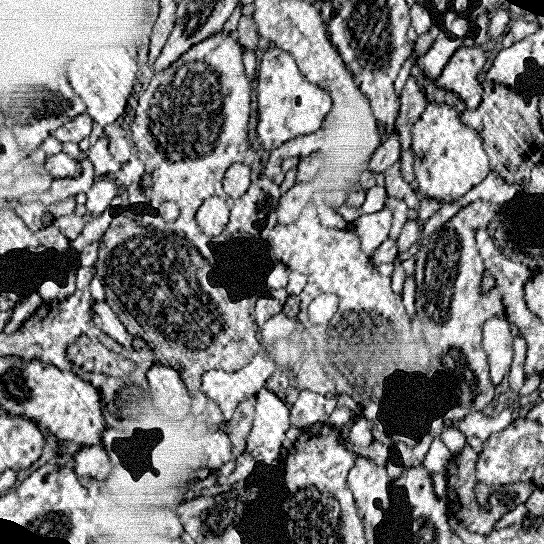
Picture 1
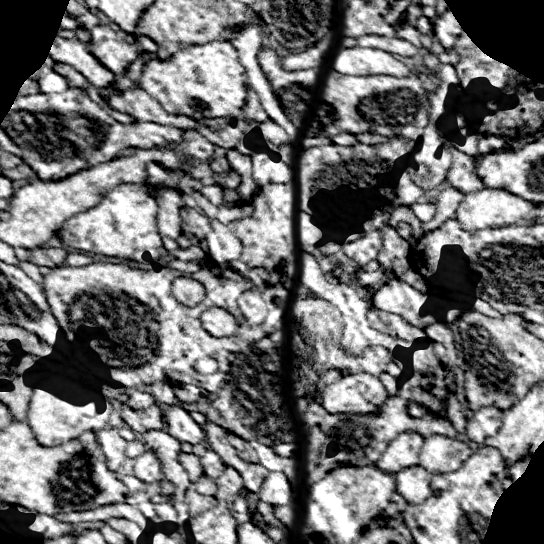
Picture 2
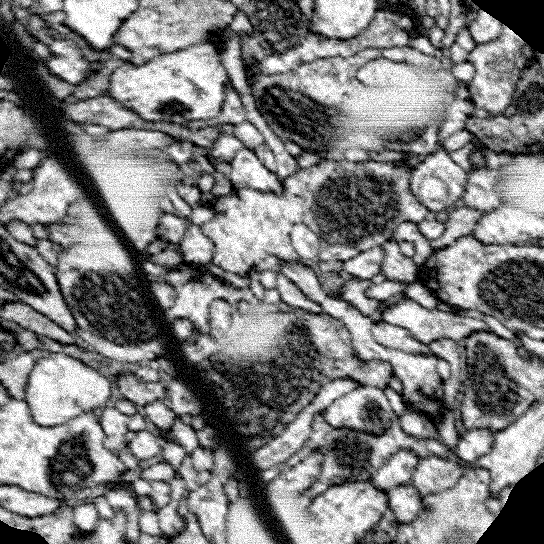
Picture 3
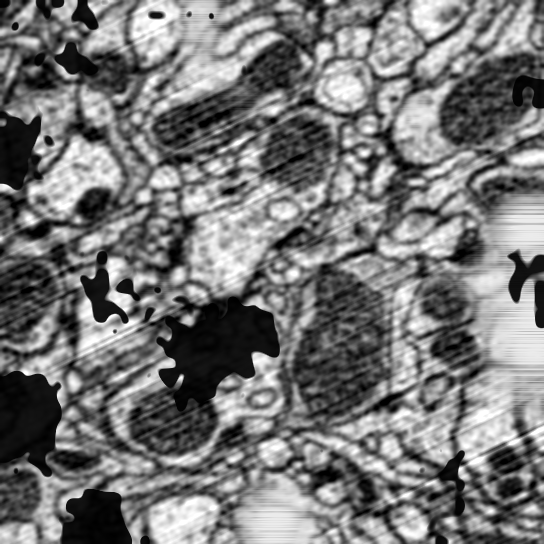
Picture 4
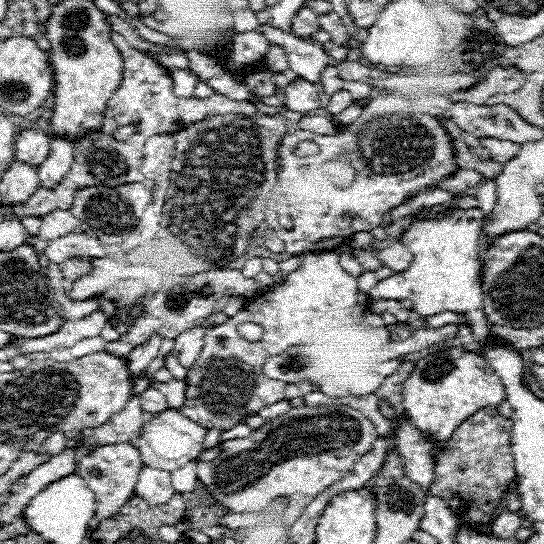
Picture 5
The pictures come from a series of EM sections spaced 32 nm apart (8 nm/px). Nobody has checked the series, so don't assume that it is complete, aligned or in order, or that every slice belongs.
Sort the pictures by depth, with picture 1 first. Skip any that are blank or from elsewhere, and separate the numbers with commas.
1, 2, 3, 4, 5

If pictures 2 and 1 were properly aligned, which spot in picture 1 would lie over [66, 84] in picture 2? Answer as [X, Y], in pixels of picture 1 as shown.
[420, 29]

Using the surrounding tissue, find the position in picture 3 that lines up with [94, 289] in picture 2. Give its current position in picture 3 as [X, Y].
[101, 268]

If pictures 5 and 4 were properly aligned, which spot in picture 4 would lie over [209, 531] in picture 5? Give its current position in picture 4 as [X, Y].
[290, 6]

